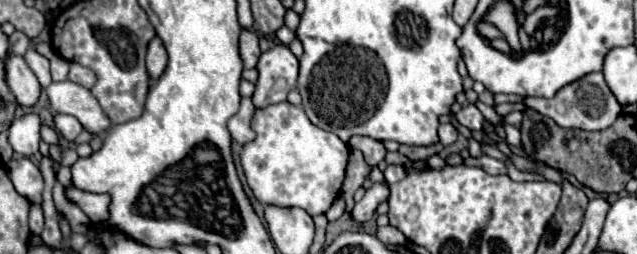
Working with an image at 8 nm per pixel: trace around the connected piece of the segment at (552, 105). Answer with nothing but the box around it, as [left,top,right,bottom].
[523,72,621,130]

